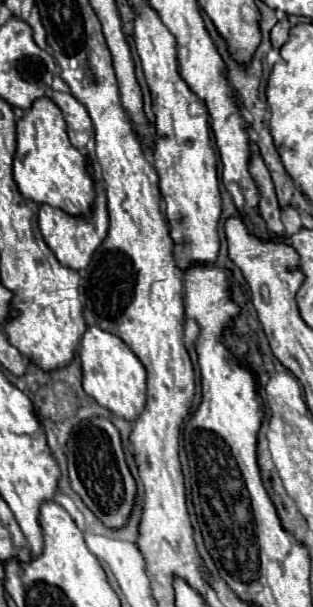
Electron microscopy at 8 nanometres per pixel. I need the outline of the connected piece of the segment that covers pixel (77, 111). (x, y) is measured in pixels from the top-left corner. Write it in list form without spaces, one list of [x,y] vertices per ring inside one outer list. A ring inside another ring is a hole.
[[[52,93],[52,101],[62,109],[68,137],[78,151],[84,151],[88,141],[94,137],[94,125],[88,115],[88,109],[70,93]]]

